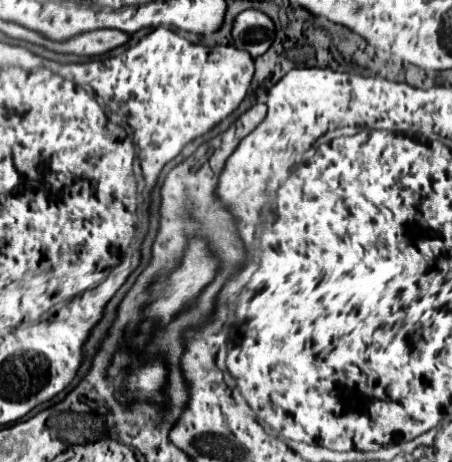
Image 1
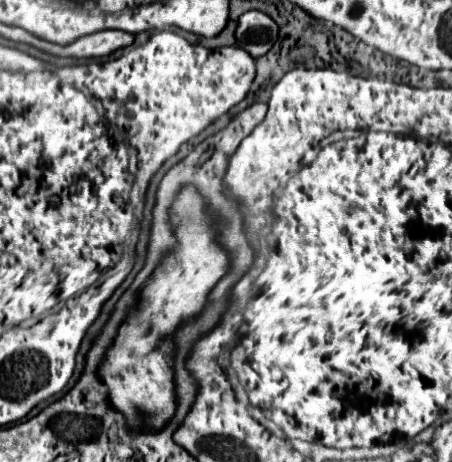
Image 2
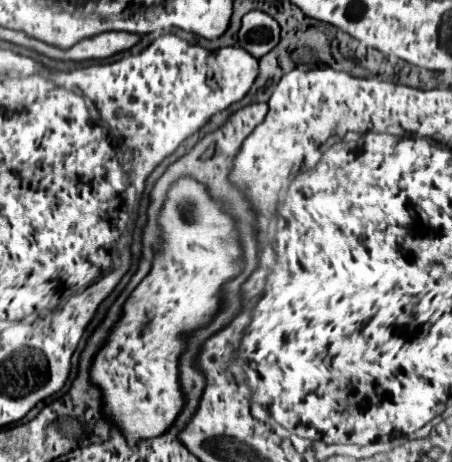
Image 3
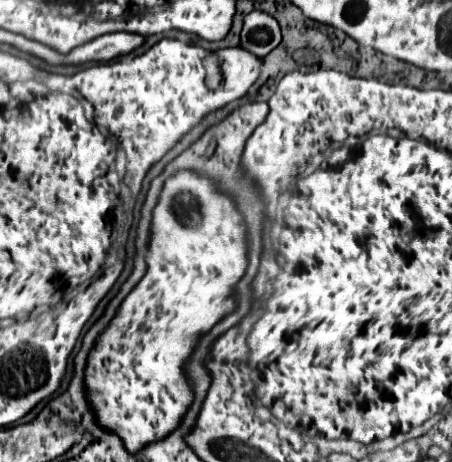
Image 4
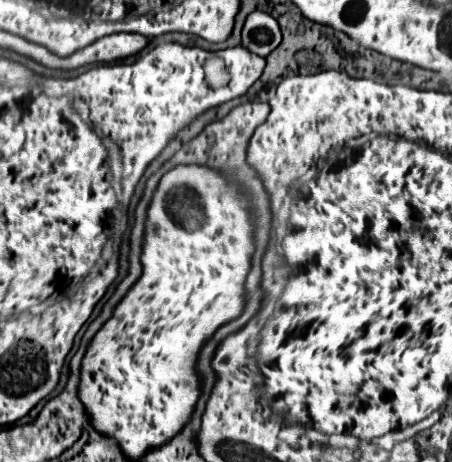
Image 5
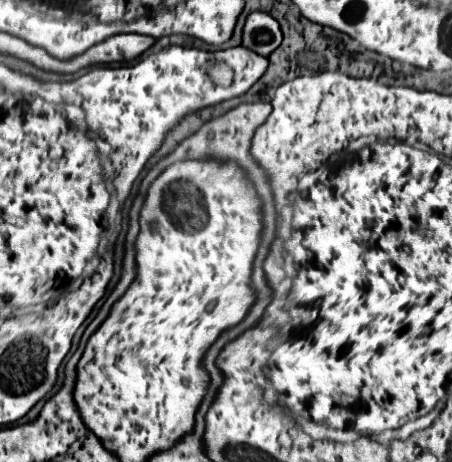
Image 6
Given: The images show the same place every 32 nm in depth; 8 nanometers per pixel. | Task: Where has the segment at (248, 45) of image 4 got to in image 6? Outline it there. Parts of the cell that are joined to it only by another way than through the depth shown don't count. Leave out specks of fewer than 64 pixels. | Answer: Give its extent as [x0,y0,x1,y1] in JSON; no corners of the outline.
[242,12,282,56]

